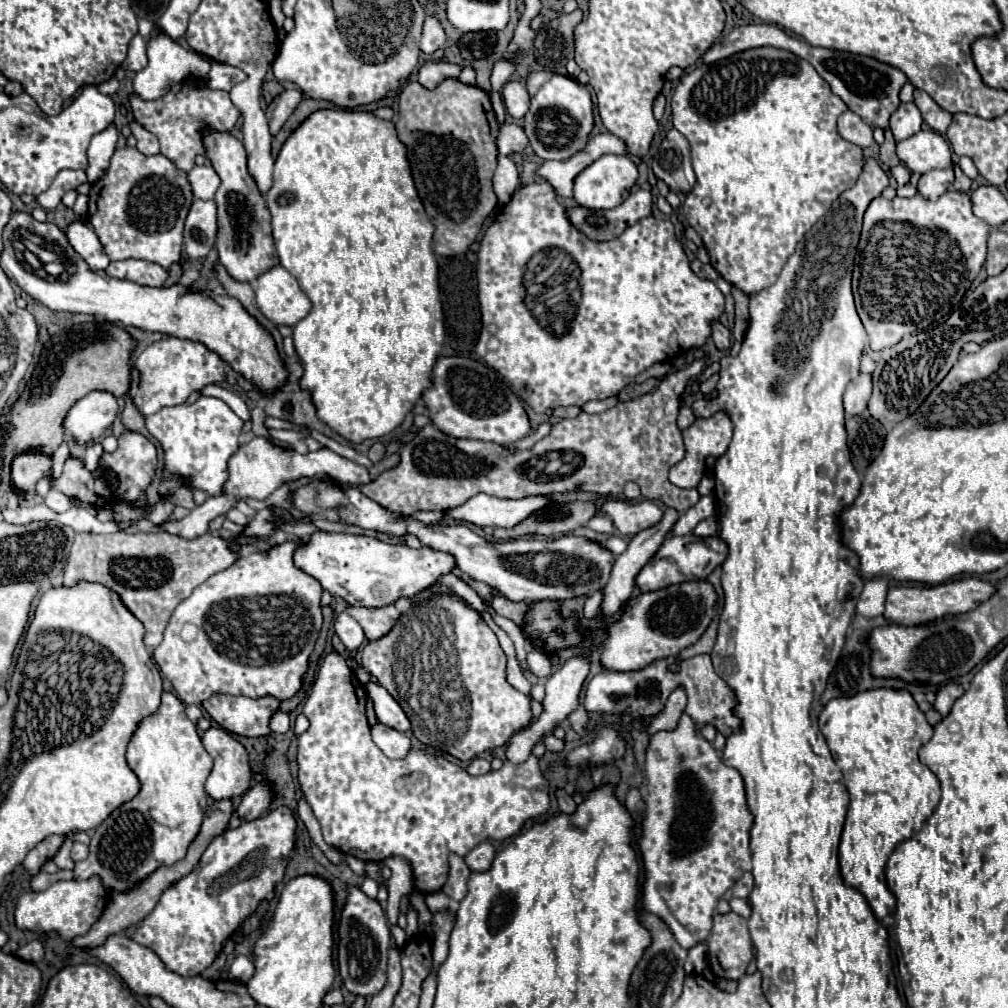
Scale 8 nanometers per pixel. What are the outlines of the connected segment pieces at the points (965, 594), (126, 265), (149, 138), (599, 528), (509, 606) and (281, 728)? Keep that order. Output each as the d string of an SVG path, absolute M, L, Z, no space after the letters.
M961 578L939 586L895 586L889 588L883 616L895 624L917 626L943 618L947 614L965 614L969 610L975 610L981 602L991 598L991 594L995 594L995 586L981 578Z
M121 260L121 262L111 262L109 268L105 270L111 278L123 278L131 280L141 286L163 286L167 280L167 272L151 262L145 260Z
M131 120L129 122L129 128L133 132L133 136L137 138L137 150L143 152L143 154L159 154L159 140L147 132L143 126L139 126L139 122Z
M595 516L587 526L591 530L595 530L595 532L605 532L605 534L613 534L615 532L615 526L613 526L611 518L607 518L607 516Z
M503 596L493 598L493 608L495 608L497 614L513 620L517 626L521 626L525 622L525 614L529 612L529 604L525 604L525 602L511 602L511 600L503 598Z
M277 710L277 712L271 716L271 724L269 724L269 728L271 728L273 732L287 732L287 730L291 728L289 714L285 714L285 712Z

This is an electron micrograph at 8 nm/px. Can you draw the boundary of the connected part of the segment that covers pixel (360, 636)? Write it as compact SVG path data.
M347 612L337 614L333 624L335 624L335 634L339 636L339 640L343 642L343 646L347 650L357 650L361 644L365 644L363 628Z

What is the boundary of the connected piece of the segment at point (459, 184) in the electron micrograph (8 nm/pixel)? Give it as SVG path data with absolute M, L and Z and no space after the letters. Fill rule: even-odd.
M445 80L435 90L427 90L419 82L409 82L399 94L399 120L395 122L395 130L407 148L415 188L429 220L435 226L431 244L433 252L439 256L457 256L467 252L471 242L475 242L483 220L497 206L497 194L493 192L491 178L497 166L495 140L499 124L495 120L487 92L477 86L467 86L459 80Z

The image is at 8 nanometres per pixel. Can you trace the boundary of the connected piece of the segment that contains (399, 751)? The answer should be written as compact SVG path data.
M375 724L371 728L371 736L373 736L373 742L387 758L405 758L411 748L411 740L407 738L407 734L397 732L395 728L389 728L383 724Z

